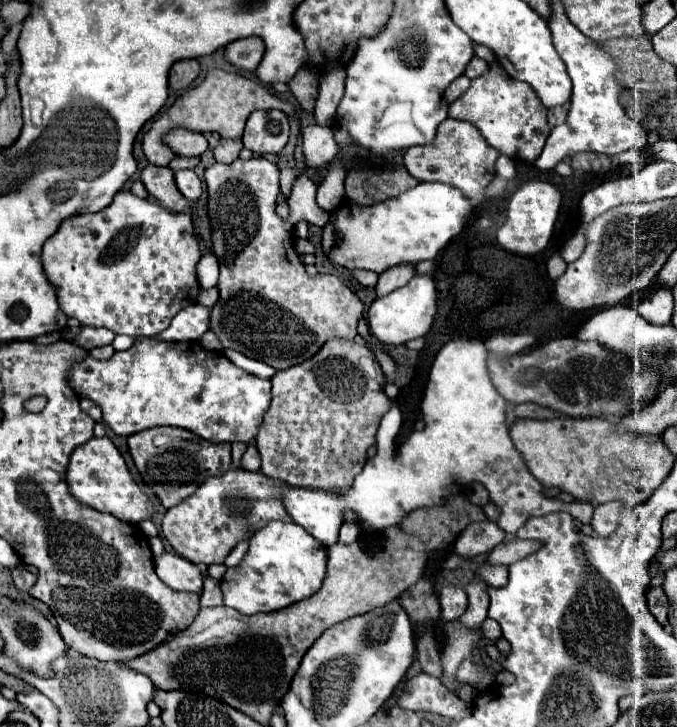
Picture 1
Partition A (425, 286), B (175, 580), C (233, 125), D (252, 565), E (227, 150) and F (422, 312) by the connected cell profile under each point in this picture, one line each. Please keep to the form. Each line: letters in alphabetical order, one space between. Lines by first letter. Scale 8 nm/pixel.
A F
B
C
D
E

